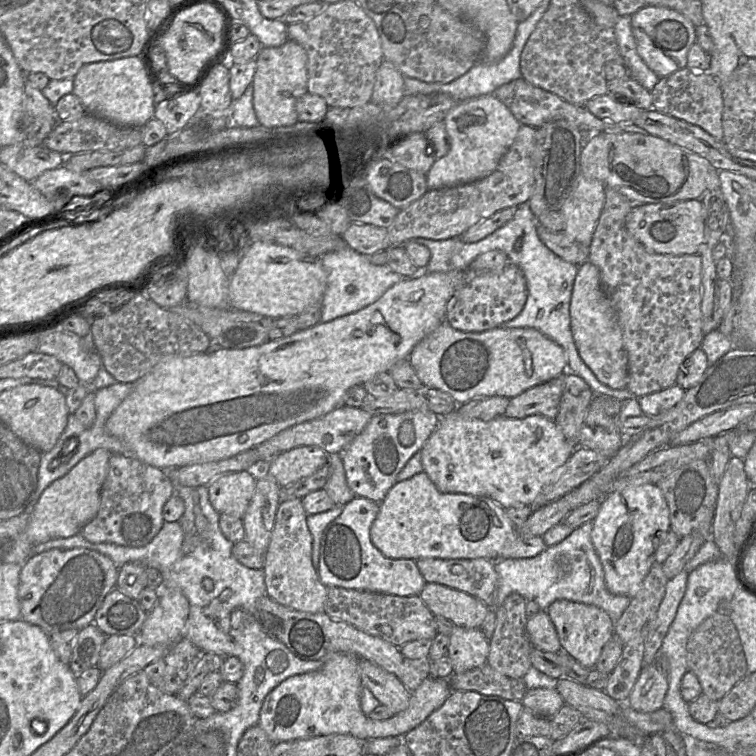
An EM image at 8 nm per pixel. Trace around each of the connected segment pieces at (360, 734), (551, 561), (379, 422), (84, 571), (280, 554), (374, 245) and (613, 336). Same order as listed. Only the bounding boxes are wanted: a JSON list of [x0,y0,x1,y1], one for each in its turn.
[[258,653,452,742],[493,521,631,624],[341,411,440,503],[19,548,118,634],[263,499,327,613],[341,223,391,256],[570,261,628,389]]

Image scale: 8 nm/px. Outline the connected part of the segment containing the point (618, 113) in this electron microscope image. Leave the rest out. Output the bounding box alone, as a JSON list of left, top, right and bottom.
[584,93,643,125]

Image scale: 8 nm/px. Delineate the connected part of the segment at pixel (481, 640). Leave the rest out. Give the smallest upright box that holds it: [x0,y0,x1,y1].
[448,626,489,673]

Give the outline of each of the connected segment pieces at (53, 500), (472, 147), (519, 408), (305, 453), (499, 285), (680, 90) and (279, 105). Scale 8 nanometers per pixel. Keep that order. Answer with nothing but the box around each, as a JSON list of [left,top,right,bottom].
[[26,449,111,545],[426,94,521,190],[503,374,566,420],[264,446,328,487],[445,263,527,332],[652,67,723,141],[253,39,308,128]]

